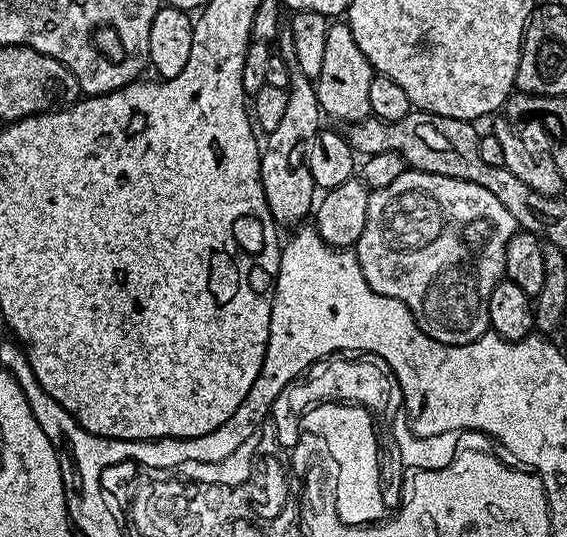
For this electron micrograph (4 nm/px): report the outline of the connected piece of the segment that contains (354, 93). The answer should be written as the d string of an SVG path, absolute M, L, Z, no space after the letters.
M347 23L329 24L326 31L326 52L324 52L322 58L322 71L318 71L318 75L314 79L321 114L328 116L329 113L334 120L344 121L343 123L364 121L372 116L370 111L370 83L373 76L372 64L368 62L366 55L362 55L362 50L358 48L358 43L354 43L354 33L350 31Z

